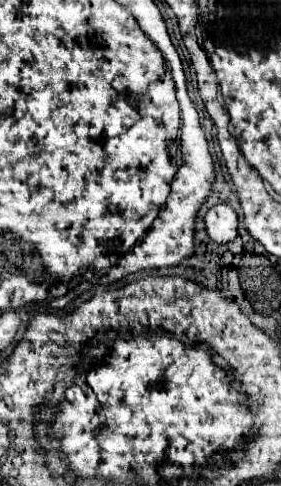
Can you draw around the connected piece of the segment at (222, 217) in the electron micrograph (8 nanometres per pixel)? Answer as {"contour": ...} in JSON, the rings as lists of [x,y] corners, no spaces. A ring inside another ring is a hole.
{"contour":[[[223,202],[223,204],[215,204],[207,210],[205,214],[205,228],[207,234],[213,242],[229,242],[237,236],[237,214],[235,210]]]}

